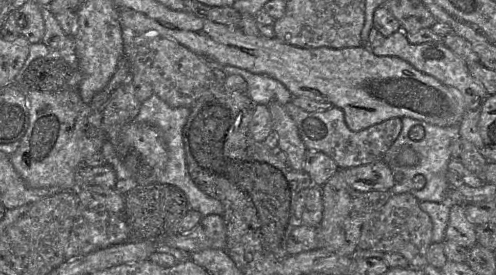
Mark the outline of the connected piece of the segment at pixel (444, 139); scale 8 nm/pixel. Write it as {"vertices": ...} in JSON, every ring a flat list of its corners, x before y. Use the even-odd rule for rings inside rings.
{"vertices":[[410,117,401,118,402,129,383,157,385,162,394,173,401,173,404,175,400,183,396,183,390,190,392,194,412,194,420,201,420,208,426,212,433,222,433,243,443,243,446,240,446,230,449,224,450,216,450,185,447,179,448,164,452,159,452,143,460,137,459,125,441,127,430,124,423,120,413,119],[415,126,421,126,425,130,423,139,414,141,410,138,410,130],[405,148,412,148,419,156,419,161,414,166,405,166,397,163,397,156],[417,175,424,176,426,179,425,186,416,190,413,187,414,178]]}

